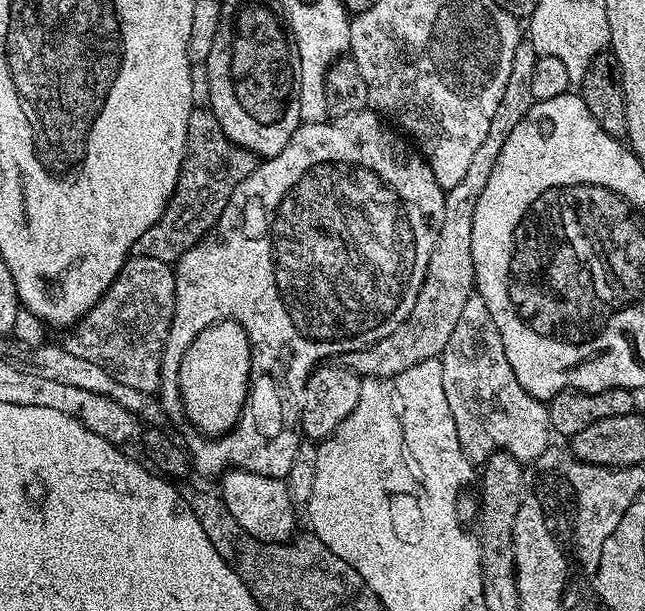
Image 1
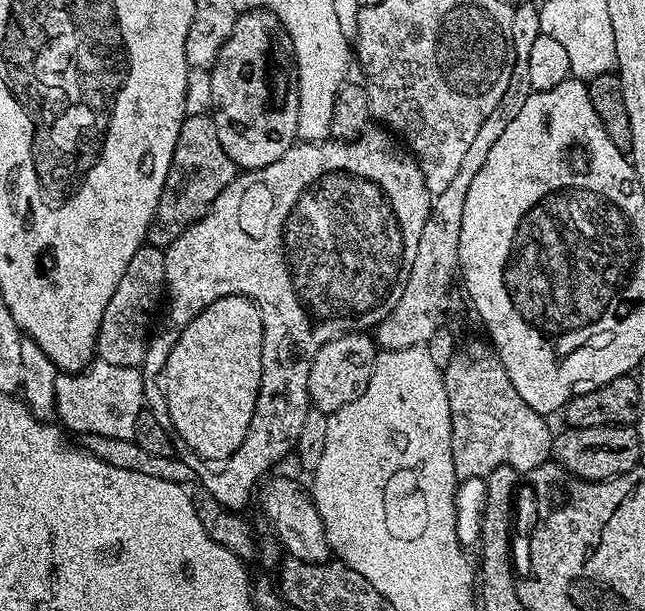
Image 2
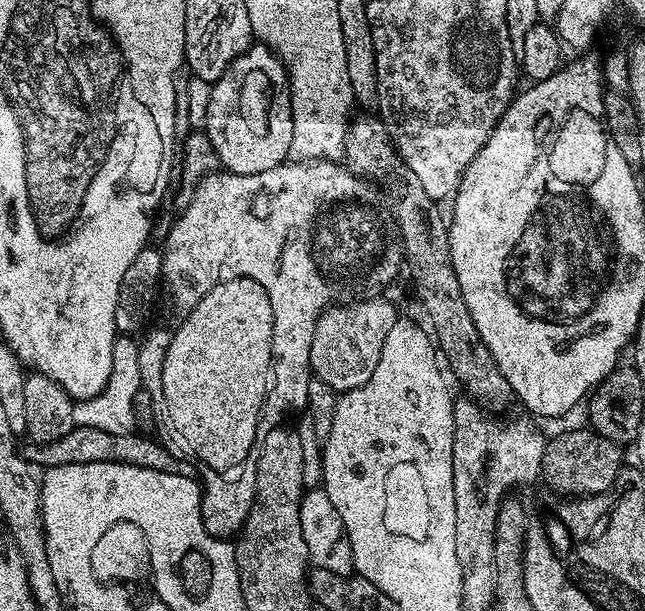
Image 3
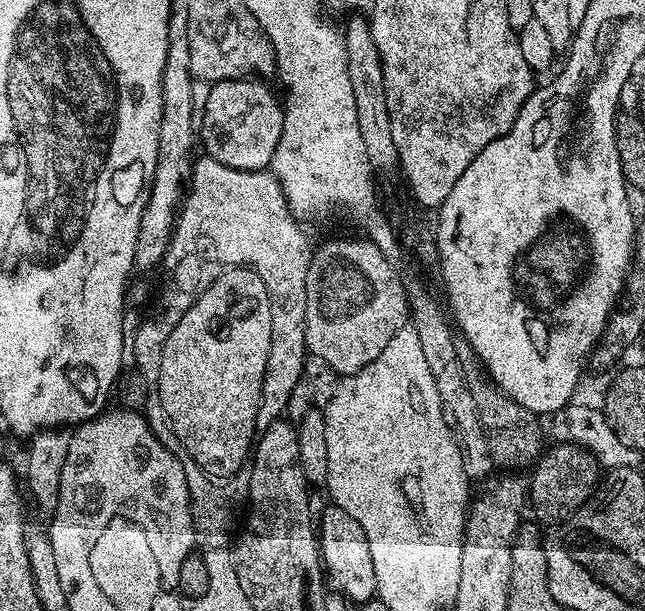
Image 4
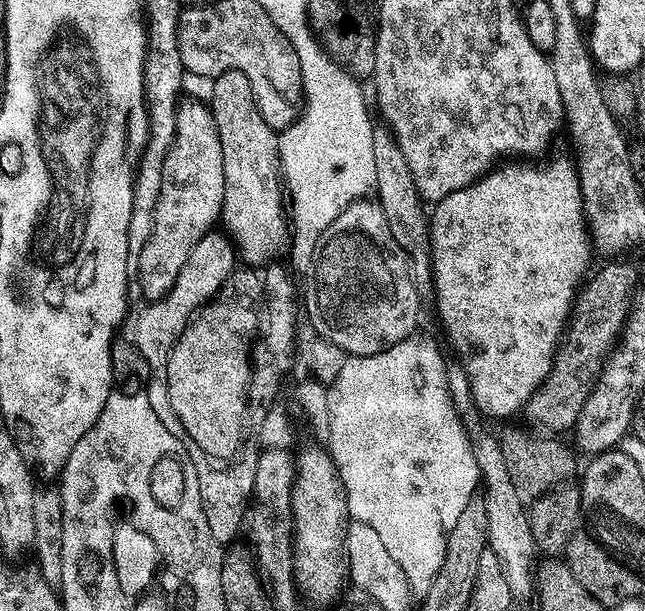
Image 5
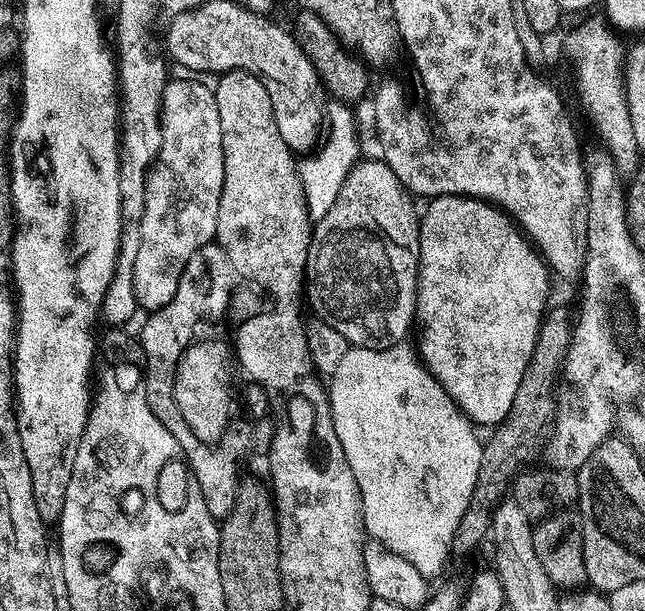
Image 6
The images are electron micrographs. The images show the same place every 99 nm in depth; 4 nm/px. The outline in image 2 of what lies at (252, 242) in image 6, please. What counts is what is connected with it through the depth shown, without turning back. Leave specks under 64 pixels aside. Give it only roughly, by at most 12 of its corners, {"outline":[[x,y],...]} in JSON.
{"outline":[[244,10],[210,86],[237,169],[297,143],[298,70],[274,13]]}

